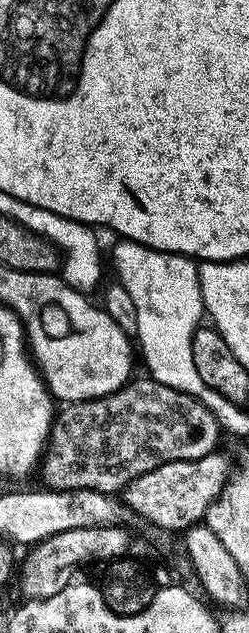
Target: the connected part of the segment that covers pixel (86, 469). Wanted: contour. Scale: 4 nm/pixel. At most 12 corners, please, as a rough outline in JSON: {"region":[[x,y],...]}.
{"region":[[159,381],[57,412],[51,492],[114,495],[219,448],[214,412]]}

